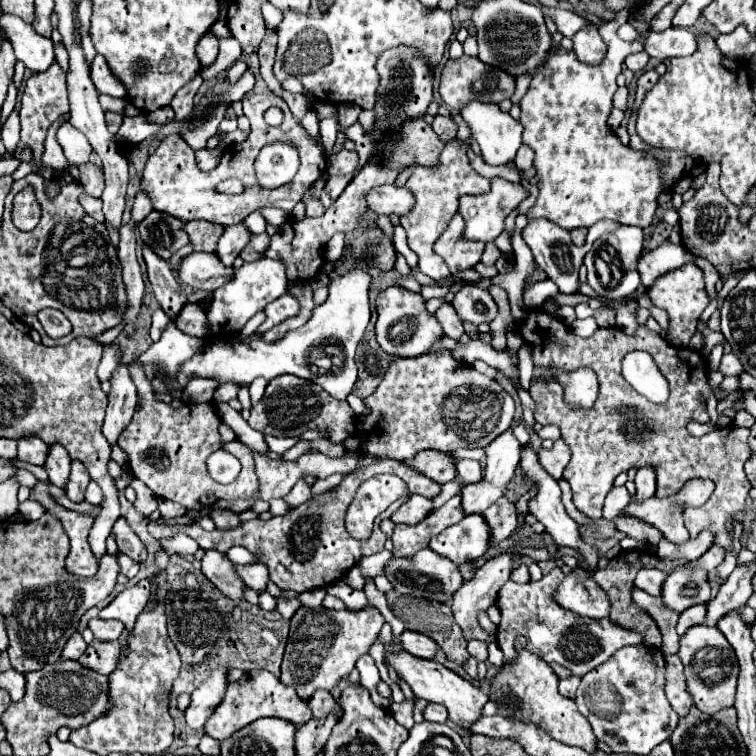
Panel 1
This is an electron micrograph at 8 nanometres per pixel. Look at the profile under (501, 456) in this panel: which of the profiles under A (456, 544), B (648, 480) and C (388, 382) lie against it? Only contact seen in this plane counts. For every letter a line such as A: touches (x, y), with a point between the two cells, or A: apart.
A: touches (472, 513)
B: apart
C: touches (497, 437)

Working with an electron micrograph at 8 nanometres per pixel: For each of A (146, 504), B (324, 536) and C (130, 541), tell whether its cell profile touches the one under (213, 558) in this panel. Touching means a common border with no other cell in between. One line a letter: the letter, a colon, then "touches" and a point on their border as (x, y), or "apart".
A: apart
B: touches (216, 550)
C: apart

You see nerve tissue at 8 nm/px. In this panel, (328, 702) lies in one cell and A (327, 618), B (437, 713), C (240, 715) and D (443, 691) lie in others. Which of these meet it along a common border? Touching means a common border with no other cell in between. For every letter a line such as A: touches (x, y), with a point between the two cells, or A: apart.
A: touches (315, 691)
B: apart
C: touches (310, 709)
D: apart

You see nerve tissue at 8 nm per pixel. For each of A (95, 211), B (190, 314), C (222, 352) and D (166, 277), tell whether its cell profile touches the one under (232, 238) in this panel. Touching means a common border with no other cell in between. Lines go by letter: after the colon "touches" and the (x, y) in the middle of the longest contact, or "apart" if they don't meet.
A: apart
B: apart
C: apart
D: apart

